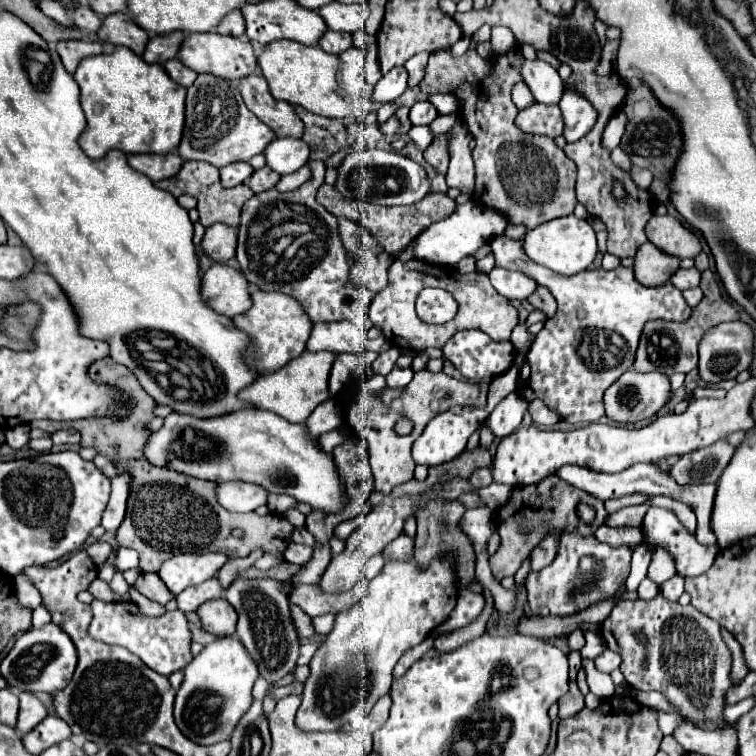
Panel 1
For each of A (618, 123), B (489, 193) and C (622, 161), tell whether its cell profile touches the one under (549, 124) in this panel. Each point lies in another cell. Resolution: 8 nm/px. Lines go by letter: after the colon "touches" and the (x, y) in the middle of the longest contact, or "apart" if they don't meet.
A: apart
B: touches (529, 133)
C: apart

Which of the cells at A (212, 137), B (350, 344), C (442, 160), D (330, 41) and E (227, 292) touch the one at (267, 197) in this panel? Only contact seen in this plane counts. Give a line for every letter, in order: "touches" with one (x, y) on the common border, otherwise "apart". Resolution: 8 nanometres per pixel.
A: apart
B: touches (323, 322)
C: apart
D: apart
E: touches (243, 276)

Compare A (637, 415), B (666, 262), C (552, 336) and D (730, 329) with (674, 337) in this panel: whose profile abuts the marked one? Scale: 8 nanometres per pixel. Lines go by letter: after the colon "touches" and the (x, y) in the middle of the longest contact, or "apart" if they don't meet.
A: touches (650, 371)
B: apart
C: touches (657, 319)
D: touches (705, 333)

